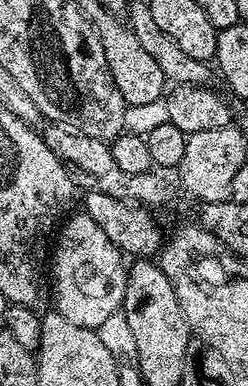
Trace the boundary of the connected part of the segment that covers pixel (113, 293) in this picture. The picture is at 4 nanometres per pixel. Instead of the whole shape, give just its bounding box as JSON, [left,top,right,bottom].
[49,211,128,331]

